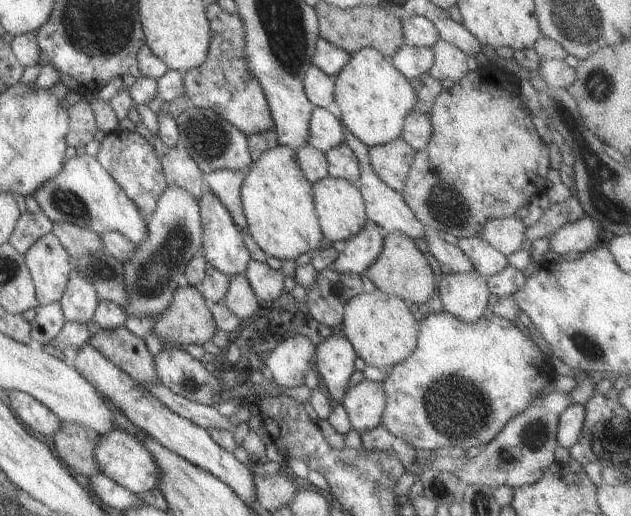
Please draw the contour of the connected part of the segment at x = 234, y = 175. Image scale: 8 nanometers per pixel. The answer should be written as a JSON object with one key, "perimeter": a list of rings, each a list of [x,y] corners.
{"perimeter":[[[248,167],[241,170],[218,170],[201,173],[201,186],[208,190],[230,212],[234,223],[246,232],[245,217],[239,200],[240,186],[242,185]]]}

